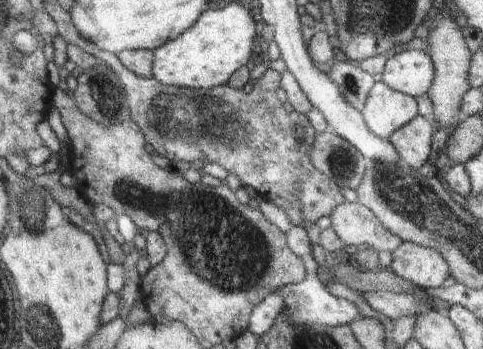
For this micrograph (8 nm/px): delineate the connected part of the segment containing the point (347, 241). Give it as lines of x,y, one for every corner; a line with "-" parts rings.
343,201
331,213
331,228
344,246
367,246
378,252
394,253
401,241
391,234
379,218
357,202

